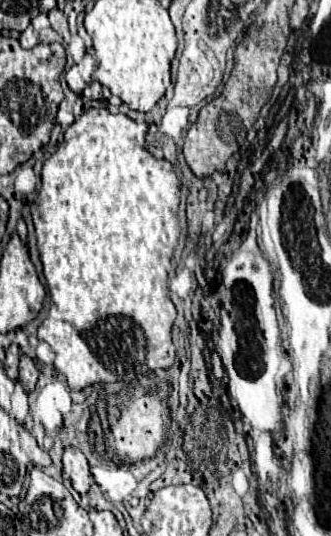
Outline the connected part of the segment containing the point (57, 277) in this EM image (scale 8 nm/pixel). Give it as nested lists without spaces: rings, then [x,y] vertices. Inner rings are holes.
[[[87,109],[81,117],[75,119],[75,123],[65,131],[63,143],[59,149],[43,163],[41,169],[41,181],[43,187],[37,193],[37,199],[31,203],[31,215],[33,215],[33,225],[37,233],[37,249],[41,255],[43,263],[43,275],[47,279],[49,287],[49,299],[51,299],[51,309],[47,319],[39,325],[39,339],[45,341],[53,353],[55,353],[55,369],[67,379],[67,385],[71,391],[81,391],[93,383],[131,383],[137,379],[139,373],[149,373],[155,369],[169,369],[175,363],[175,345],[171,341],[171,327],[175,321],[175,305],[171,301],[161,301],[159,299],[159,289],[161,289],[161,269],[165,275],[165,269],[169,269],[171,259],[167,257],[169,253],[161,255],[161,249],[173,249],[177,247],[175,237],[161,237],[161,235],[179,235],[179,221],[177,221],[177,207],[179,207],[179,179],[173,171],[173,165],[165,159],[155,159],[145,147],[145,133],[147,125],[137,123],[129,119],[127,115],[113,115],[107,109]]]

